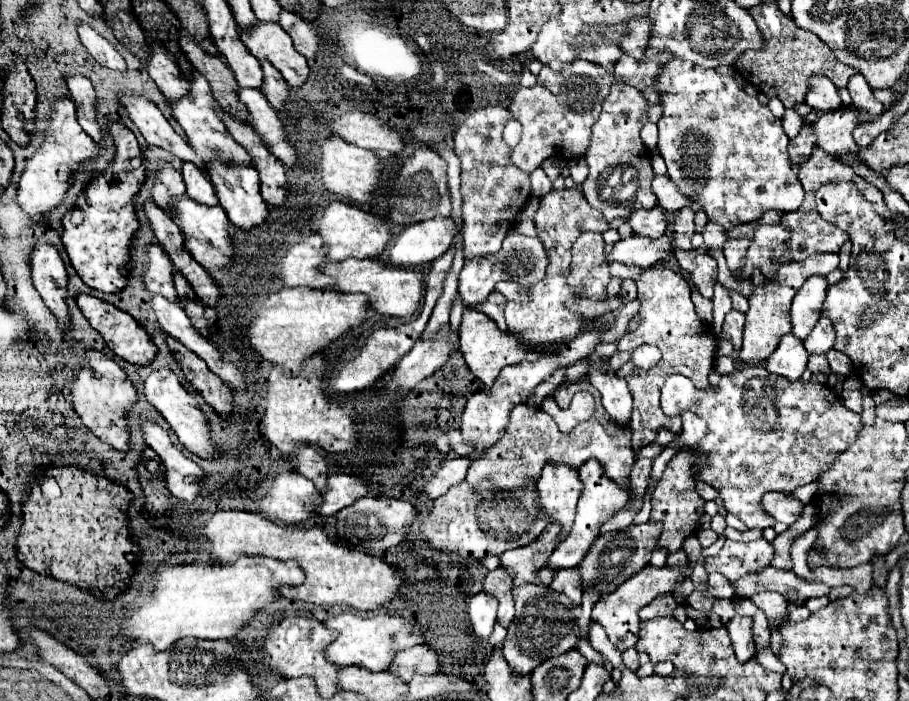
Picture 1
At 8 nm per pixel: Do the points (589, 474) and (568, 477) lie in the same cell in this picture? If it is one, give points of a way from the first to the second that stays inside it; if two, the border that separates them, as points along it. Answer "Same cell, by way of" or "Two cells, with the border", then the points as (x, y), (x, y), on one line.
Two cells, with the border (559, 542), (566, 539), (574, 523), (576, 506), (583, 490), (579, 469)

